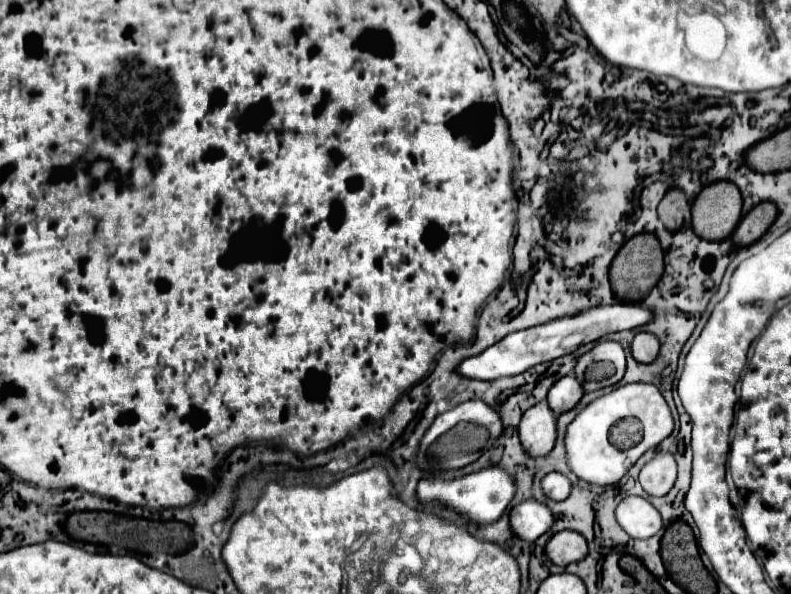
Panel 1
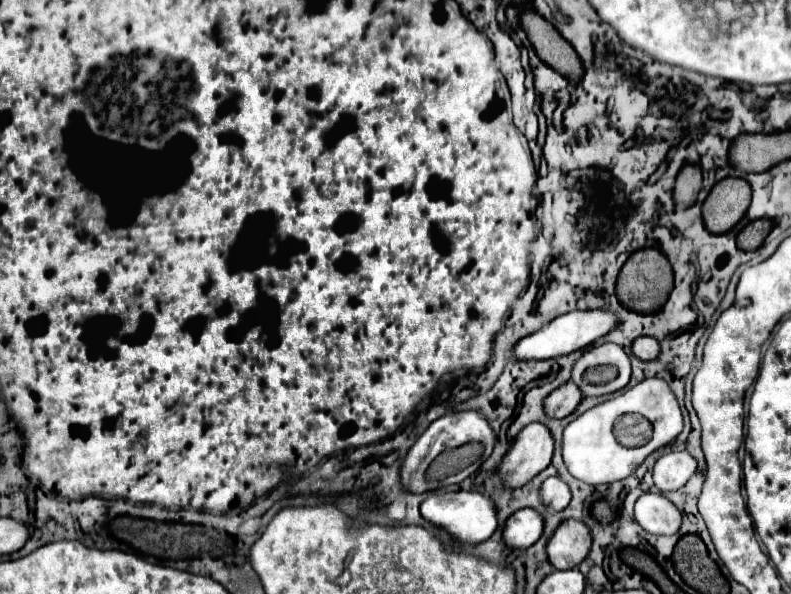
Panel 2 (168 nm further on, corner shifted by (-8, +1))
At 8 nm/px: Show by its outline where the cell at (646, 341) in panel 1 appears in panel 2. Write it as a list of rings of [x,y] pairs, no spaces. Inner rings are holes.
[[[641,336],[633,342],[633,354],[641,360],[653,360],[659,354],[659,342],[649,336]]]

